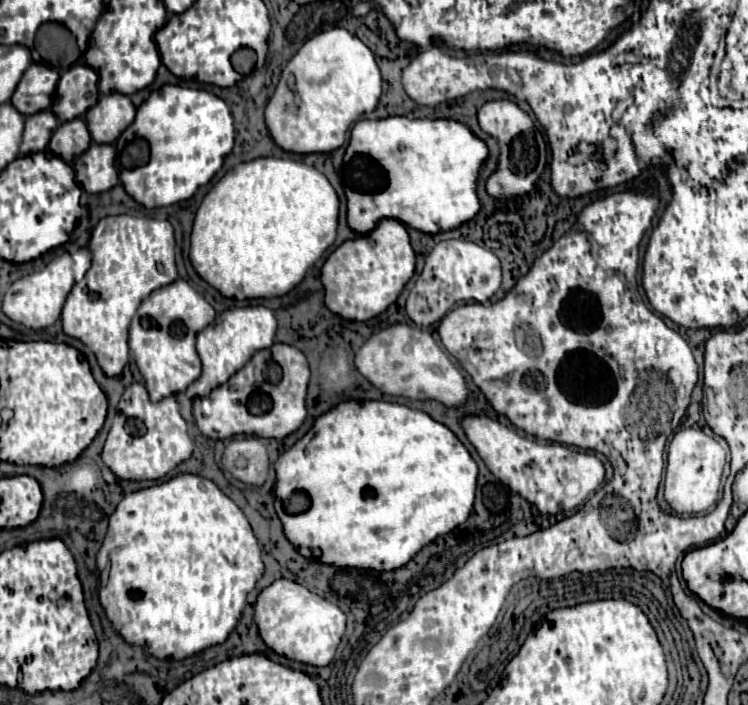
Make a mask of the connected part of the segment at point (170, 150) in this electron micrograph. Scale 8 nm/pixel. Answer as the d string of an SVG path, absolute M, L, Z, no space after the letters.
M165 84L163 88L149 94L149 98L137 108L135 122L127 126L123 134L115 142L119 178L127 194L135 198L139 204L143 204L145 208L171 206L191 198L197 192L197 188L207 184L215 176L215 172L223 166L223 160L231 152L235 140L233 116L229 112L229 106L221 98L205 90L181 88L171 84Z

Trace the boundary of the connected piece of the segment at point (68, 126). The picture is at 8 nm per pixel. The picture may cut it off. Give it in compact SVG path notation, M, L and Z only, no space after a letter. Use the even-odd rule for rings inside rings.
M75 118L57 126L55 134L51 136L49 148L65 162L73 162L79 154L83 154L83 150L87 150L89 144L91 136L85 122L81 118Z

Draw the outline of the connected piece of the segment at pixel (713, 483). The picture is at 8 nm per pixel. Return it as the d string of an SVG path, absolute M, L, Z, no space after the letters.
M705 425L700 428L682 427L673 436L669 454L667 454L667 470L665 470L665 502L677 514L699 514L713 508L722 497L721 478L726 464L729 446L725 439L713 432L707 433Z

